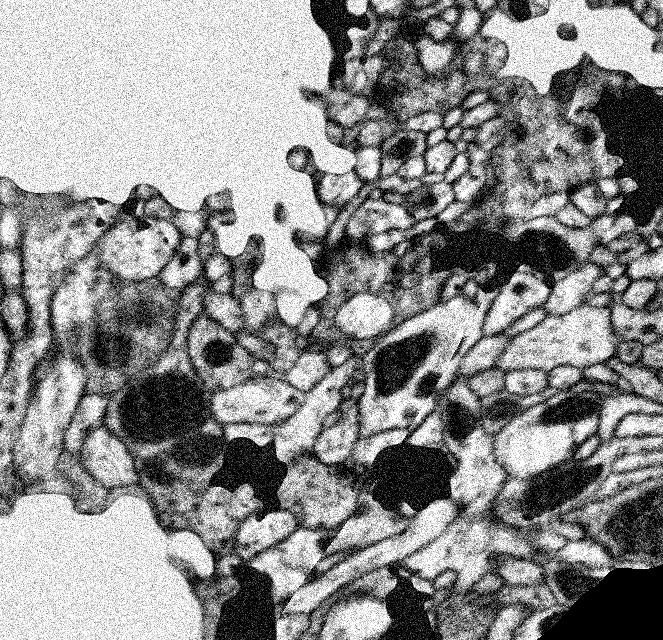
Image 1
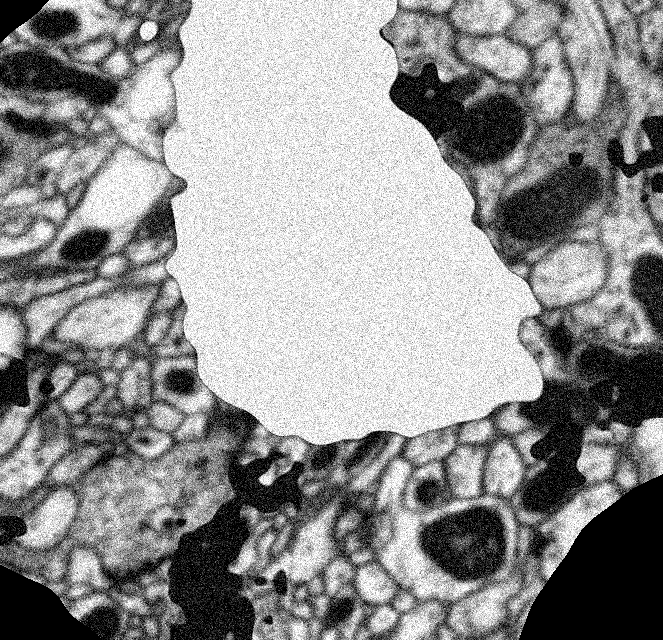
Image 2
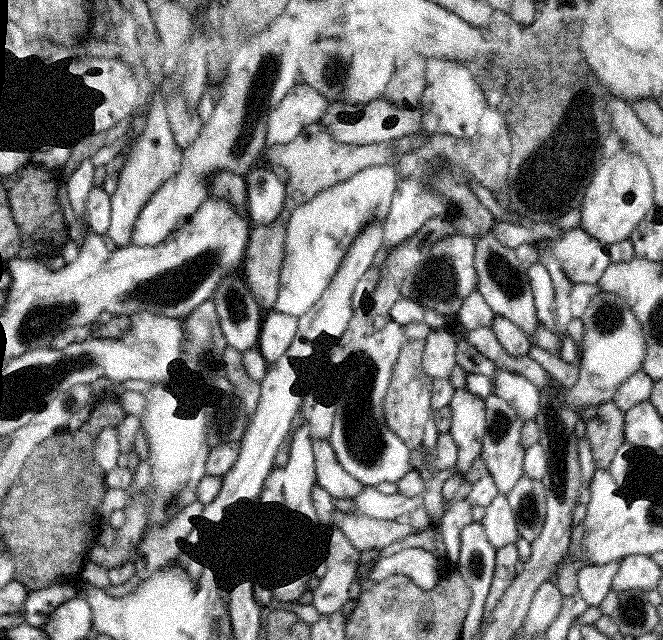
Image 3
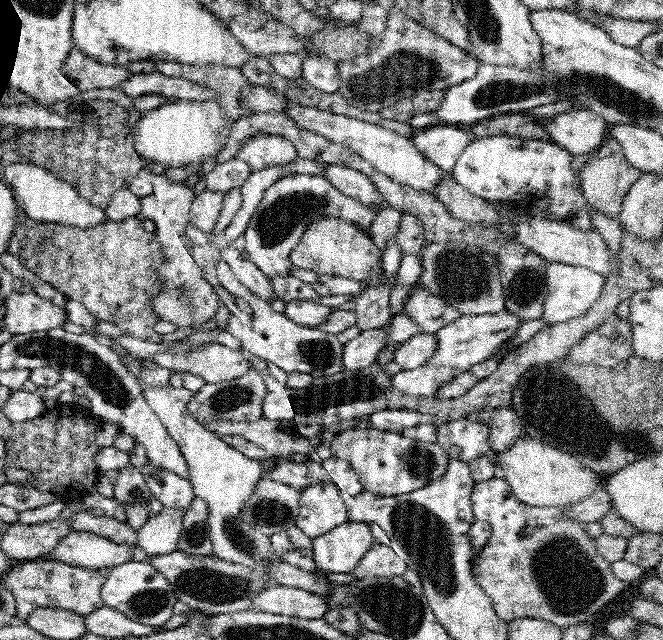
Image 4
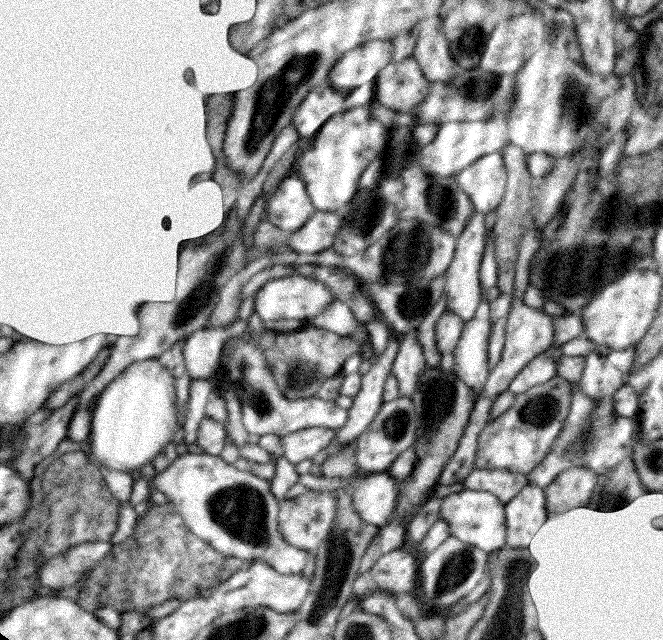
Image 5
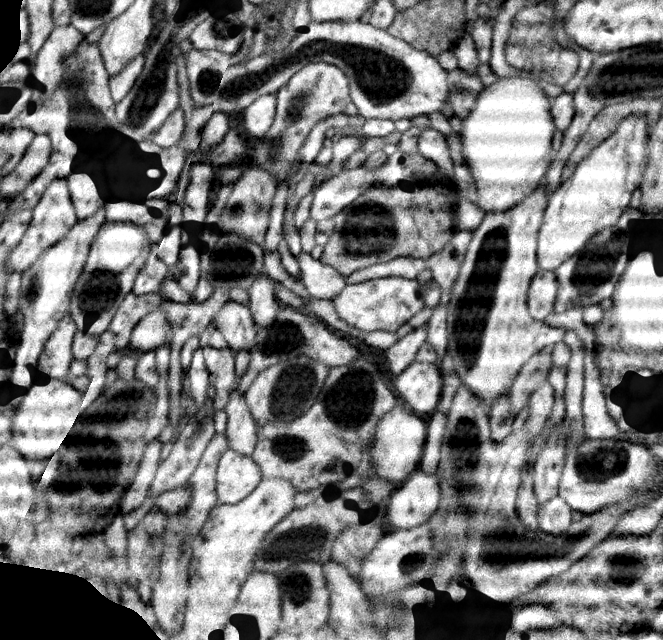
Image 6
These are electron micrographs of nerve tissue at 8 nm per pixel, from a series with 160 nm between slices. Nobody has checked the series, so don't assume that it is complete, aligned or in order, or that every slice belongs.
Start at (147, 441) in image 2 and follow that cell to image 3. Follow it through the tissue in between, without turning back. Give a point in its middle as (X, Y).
(424, 568)

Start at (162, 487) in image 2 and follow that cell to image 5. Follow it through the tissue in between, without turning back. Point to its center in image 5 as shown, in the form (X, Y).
(162, 560)

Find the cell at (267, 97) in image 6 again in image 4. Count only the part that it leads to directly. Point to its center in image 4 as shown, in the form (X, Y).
(280, 403)

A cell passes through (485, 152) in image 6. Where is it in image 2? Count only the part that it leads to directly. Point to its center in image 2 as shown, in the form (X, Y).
(83, 392)

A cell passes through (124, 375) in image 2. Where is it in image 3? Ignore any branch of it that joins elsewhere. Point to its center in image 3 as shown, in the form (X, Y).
(343, 561)

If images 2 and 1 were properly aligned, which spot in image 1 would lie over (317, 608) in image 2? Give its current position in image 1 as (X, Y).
(462, 1)

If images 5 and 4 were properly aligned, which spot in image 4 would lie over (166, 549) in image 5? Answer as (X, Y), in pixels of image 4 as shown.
(113, 264)

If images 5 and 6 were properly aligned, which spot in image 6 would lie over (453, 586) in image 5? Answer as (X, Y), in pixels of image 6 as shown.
(137, 105)

